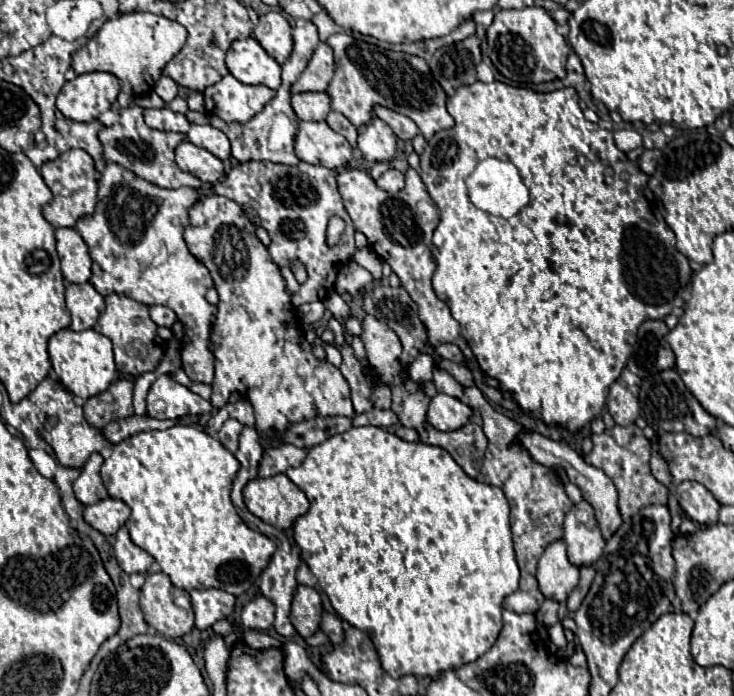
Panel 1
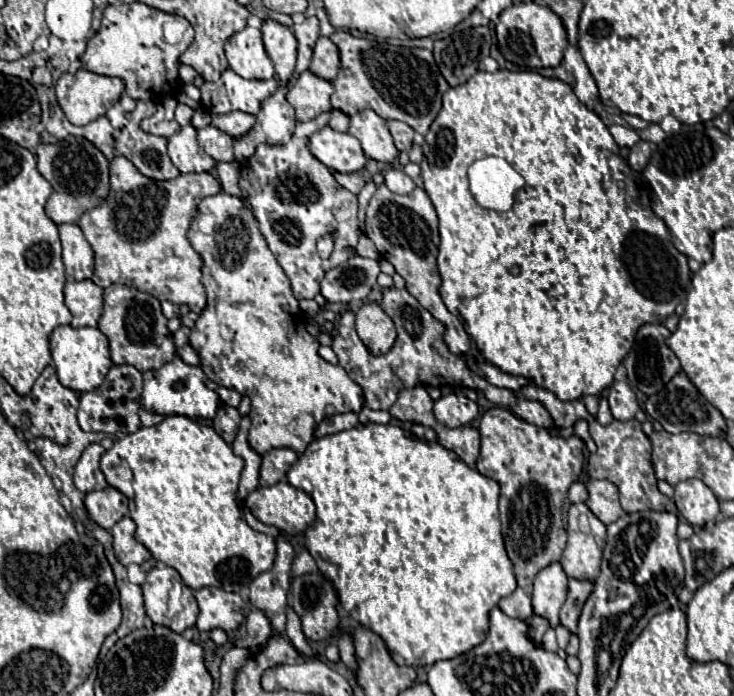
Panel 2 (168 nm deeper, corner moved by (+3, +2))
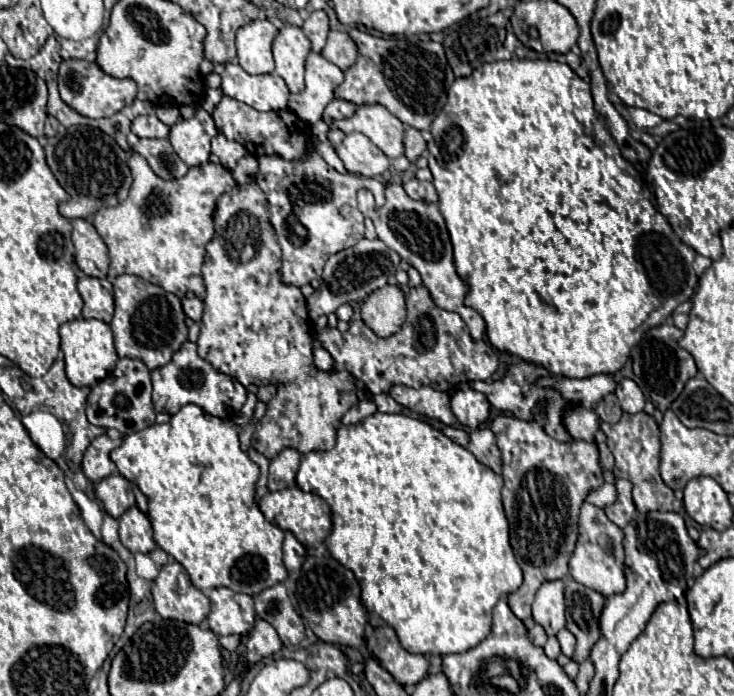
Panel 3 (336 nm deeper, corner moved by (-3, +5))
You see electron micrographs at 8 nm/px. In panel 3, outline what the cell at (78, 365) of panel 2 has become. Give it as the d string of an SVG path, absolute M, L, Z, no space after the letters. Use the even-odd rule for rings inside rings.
M76 318L72 322L66 322L60 326L60 336L62 336L62 352L66 360L66 376L74 386L92 386L98 380L104 380L108 376L108 370L114 370L114 364L118 362L118 354L114 348L114 338L112 330L106 322L102 320L86 320L86 318Z

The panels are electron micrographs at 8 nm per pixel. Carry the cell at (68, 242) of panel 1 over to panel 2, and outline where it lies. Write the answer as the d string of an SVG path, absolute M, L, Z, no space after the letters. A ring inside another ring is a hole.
M74 223L60 225L58 229L62 239L62 261L66 267L66 275L76 281L90 279L94 269L94 253L84 233Z

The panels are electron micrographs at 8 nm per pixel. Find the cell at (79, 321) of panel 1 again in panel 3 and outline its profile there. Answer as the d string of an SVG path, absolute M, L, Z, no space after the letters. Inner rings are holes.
M80 276L78 292L84 298L82 316L110 322L114 316L114 292L112 284L106 278Z

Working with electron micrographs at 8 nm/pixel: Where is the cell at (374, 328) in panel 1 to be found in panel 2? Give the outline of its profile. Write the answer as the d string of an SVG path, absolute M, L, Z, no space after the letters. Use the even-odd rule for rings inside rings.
M366 303L356 313L356 331L372 355L384 355L396 341L392 319L378 303Z

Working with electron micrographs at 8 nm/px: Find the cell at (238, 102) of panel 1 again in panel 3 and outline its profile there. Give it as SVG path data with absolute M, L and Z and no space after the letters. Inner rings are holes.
M228 62L220 70L222 90L226 96L236 98L254 110L282 110L288 106L290 90L286 82L276 74L252 76L240 68L236 62Z

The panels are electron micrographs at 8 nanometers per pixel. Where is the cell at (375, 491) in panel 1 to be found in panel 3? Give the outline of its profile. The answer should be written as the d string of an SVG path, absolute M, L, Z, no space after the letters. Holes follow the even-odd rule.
M376 412L368 418L364 418L358 424L342 426L338 430L336 446L326 452L308 452L302 456L300 470L296 473L296 485L305 492L318 492L328 506L332 508L332 534L326 538L326 546L330 554L346 568L350 568L360 582L362 588L362 602L364 606L378 614L382 620L386 620L398 634L402 646L412 654L458 654L474 648L478 642L482 642L490 634L492 626L492 608L494 604L512 592L518 590L522 584L522 570L512 554L510 546L510 530L508 520L502 508L500 490L502 490L502 476L494 474L490 468L480 464L472 452L462 448L460 444L452 442L448 436L444 436L440 430L430 426L428 422L420 418L412 418L406 414L382 414Z

